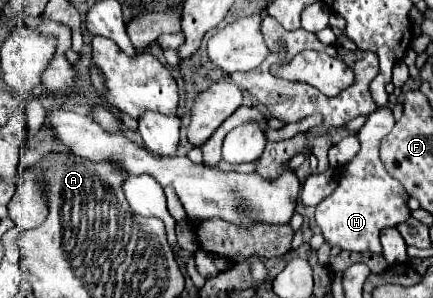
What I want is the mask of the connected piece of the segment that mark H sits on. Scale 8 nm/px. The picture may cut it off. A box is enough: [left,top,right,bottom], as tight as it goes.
[317,107,411,253]

